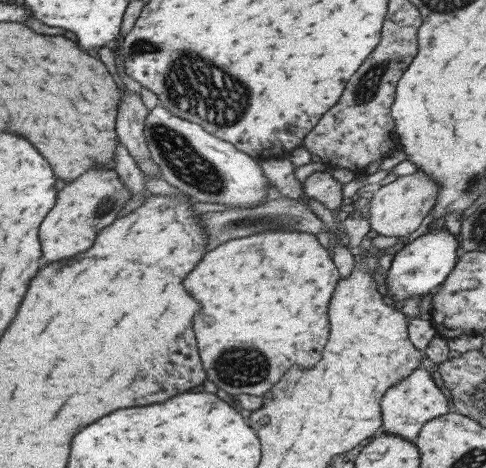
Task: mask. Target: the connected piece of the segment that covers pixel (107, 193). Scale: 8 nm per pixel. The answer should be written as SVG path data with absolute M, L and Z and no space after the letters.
M92 168L76 178L72 184L64 186L64 190L58 192L56 206L48 212L40 226L40 242L44 252L42 264L66 260L76 256L78 252L88 250L94 244L96 232L114 222L128 198L130 192L124 188L120 176L114 170L106 168Z

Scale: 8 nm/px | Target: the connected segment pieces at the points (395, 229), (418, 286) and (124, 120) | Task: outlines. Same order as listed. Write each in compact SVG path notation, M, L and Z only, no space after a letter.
M416 171L406 176L397 176L389 184L382 185L374 194L365 201L370 207L369 223L371 230L385 237L408 237L420 226L428 214L433 212L434 205L441 186L422 171Z
M442 227L427 235L421 235L414 242L404 246L400 252L394 256L390 269L385 278L388 287L384 292L390 294L394 302L403 305L404 301L414 295L422 296L433 293L446 278L452 273L460 258L459 238L451 234L447 228Z
M129 89L120 90L122 100L118 106L118 120L116 120L116 132L122 144L130 150L132 158L138 162L138 166L144 170L146 176L157 176L163 179L158 165L152 160L144 136L144 125L147 117L147 109L142 103L141 95Z

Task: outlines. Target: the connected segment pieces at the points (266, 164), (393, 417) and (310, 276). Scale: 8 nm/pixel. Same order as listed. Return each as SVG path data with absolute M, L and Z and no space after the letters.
M272 156L262 158L260 163L267 180L275 189L275 194L300 201L303 184L295 179L294 170L296 168L290 159Z
M420 366L414 370L414 374L402 378L402 382L394 383L394 386L386 390L381 400L381 432L397 434L406 440L414 441L426 422L448 412L448 398L430 374Z
M306 231L264 232L248 238L234 238L204 254L202 262L186 276L186 290L198 298L202 310L194 316L194 332L200 358L210 382L229 395L262 396L292 364L314 366L328 342L330 324L326 318L330 296L340 274L330 258L330 250Z

